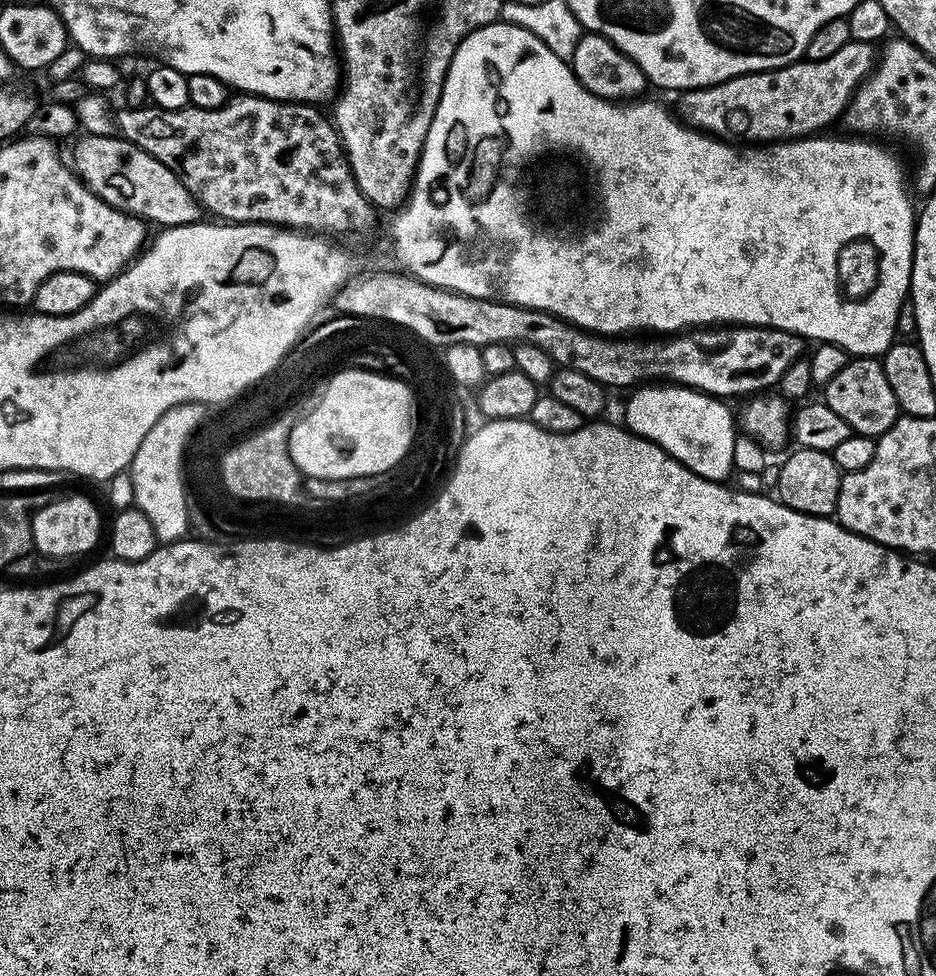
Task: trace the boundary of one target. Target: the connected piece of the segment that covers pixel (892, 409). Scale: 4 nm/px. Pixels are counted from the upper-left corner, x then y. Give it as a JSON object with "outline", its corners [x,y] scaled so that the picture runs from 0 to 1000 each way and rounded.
{"outline":[[[929,365],[907,368],[906,373],[900,375],[900,379],[895,379],[895,383],[891,383],[885,393],[879,394],[878,402],[879,413],[885,414],[887,420],[895,424],[895,428],[901,428],[917,447],[939,449],[947,441],[951,441],[951,436],[955,436],[958,426],[963,425],[959,408],[955,408],[955,400],[951,400],[951,391],[947,391],[943,372]]]}

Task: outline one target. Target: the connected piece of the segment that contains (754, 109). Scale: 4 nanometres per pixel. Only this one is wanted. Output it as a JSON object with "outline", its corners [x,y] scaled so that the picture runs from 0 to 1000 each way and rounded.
{"outline":[[[910,40],[900,51],[881,61],[856,59],[849,66],[824,70],[817,74],[802,74],[780,80],[770,86],[753,90],[737,90],[725,95],[726,103],[720,107],[725,122],[737,131],[746,131],[757,139],[768,139],[779,145],[799,148],[824,148],[834,143],[853,143],[875,136],[888,123],[896,124],[915,91],[932,73],[938,60],[938,53],[931,45],[918,45]]]}

